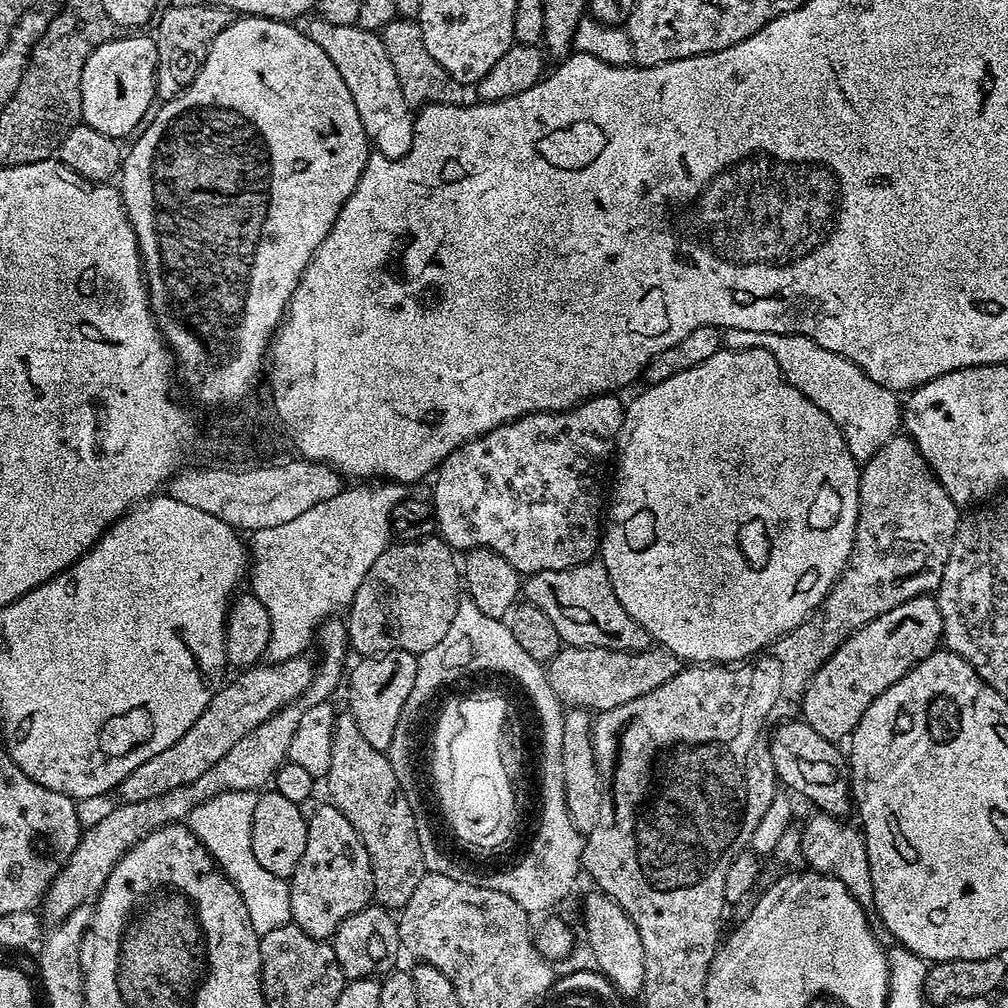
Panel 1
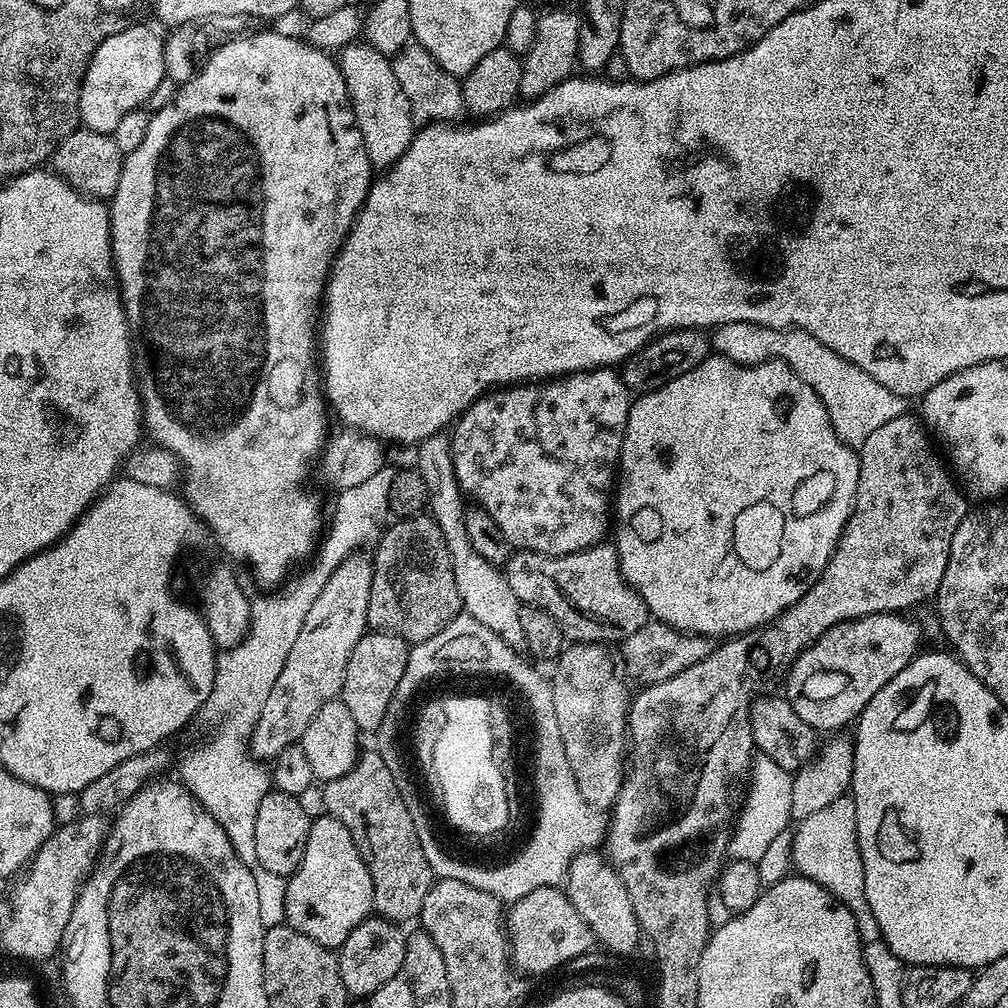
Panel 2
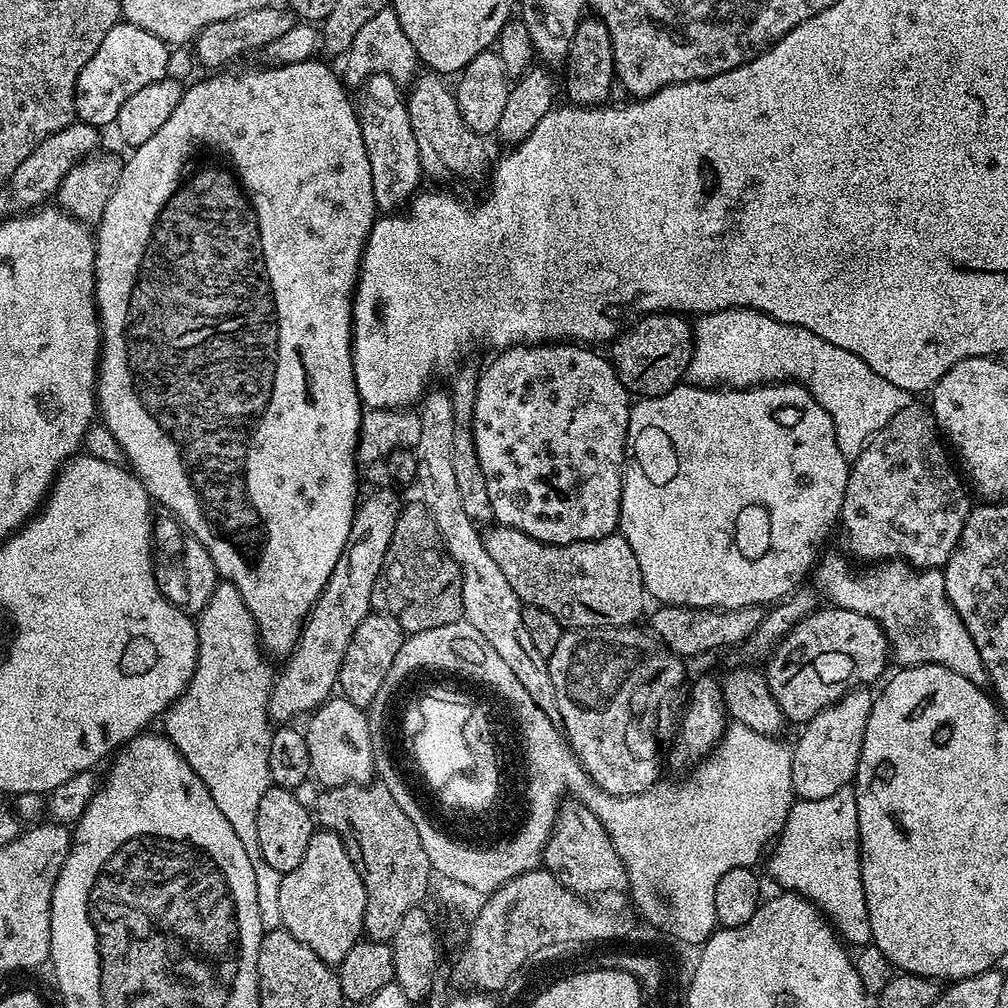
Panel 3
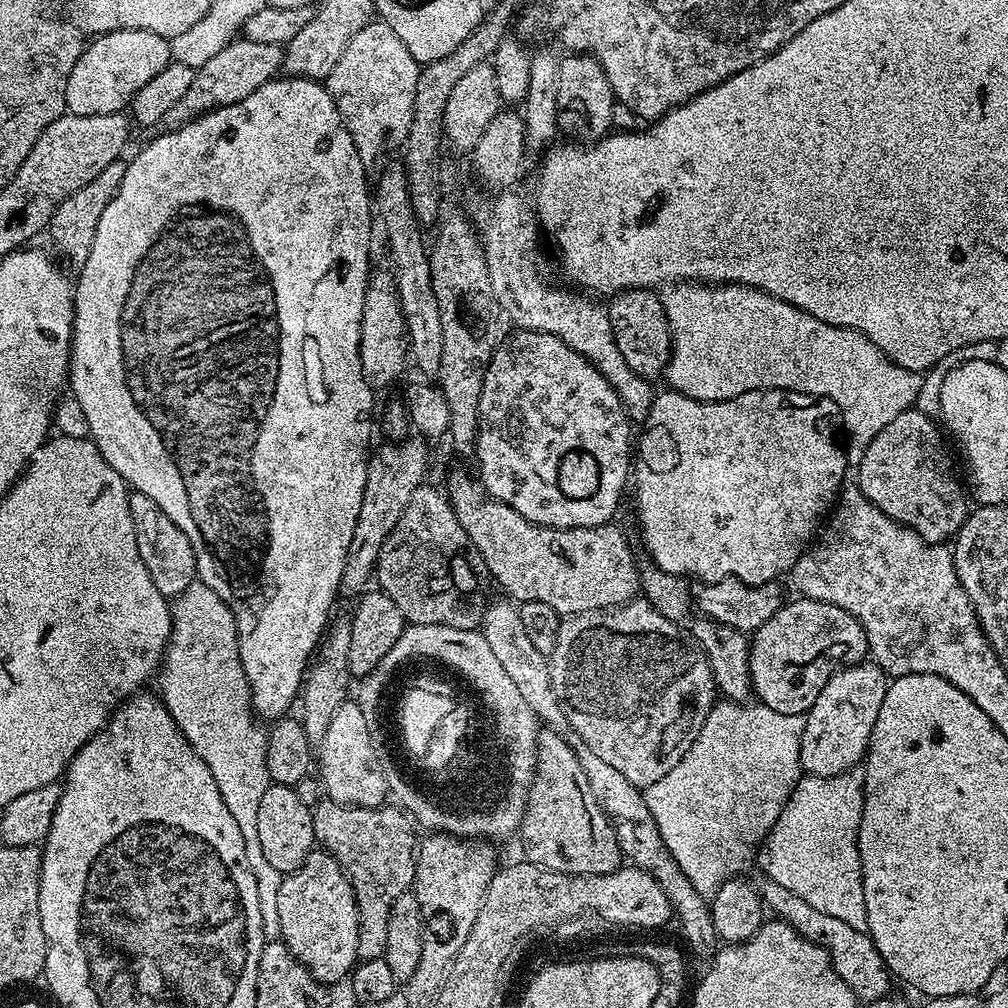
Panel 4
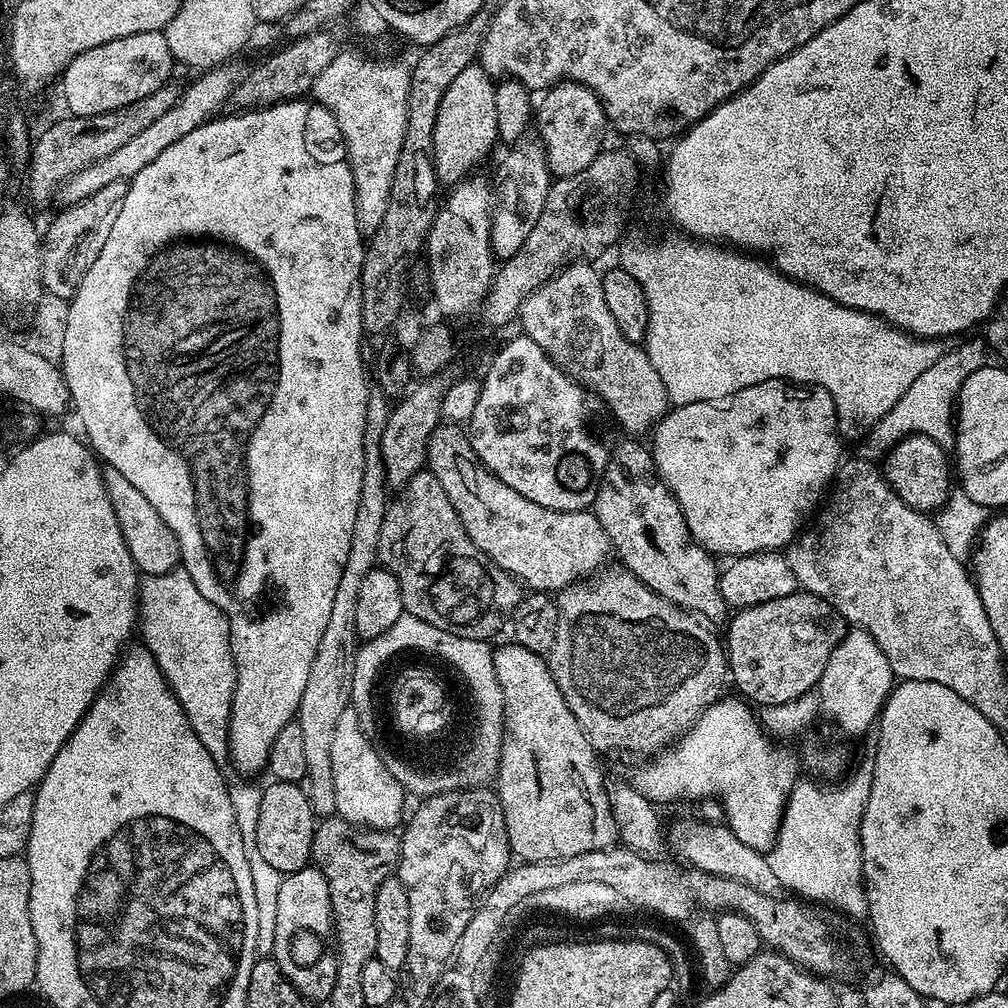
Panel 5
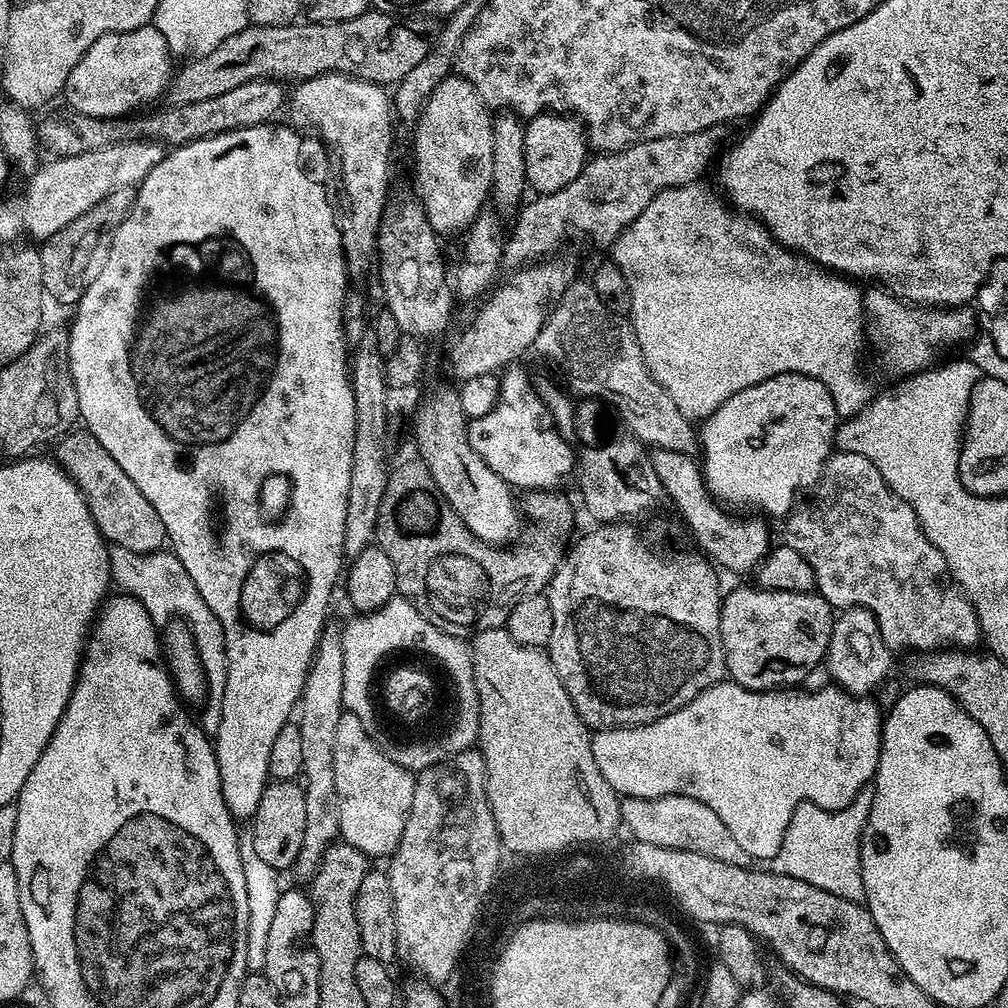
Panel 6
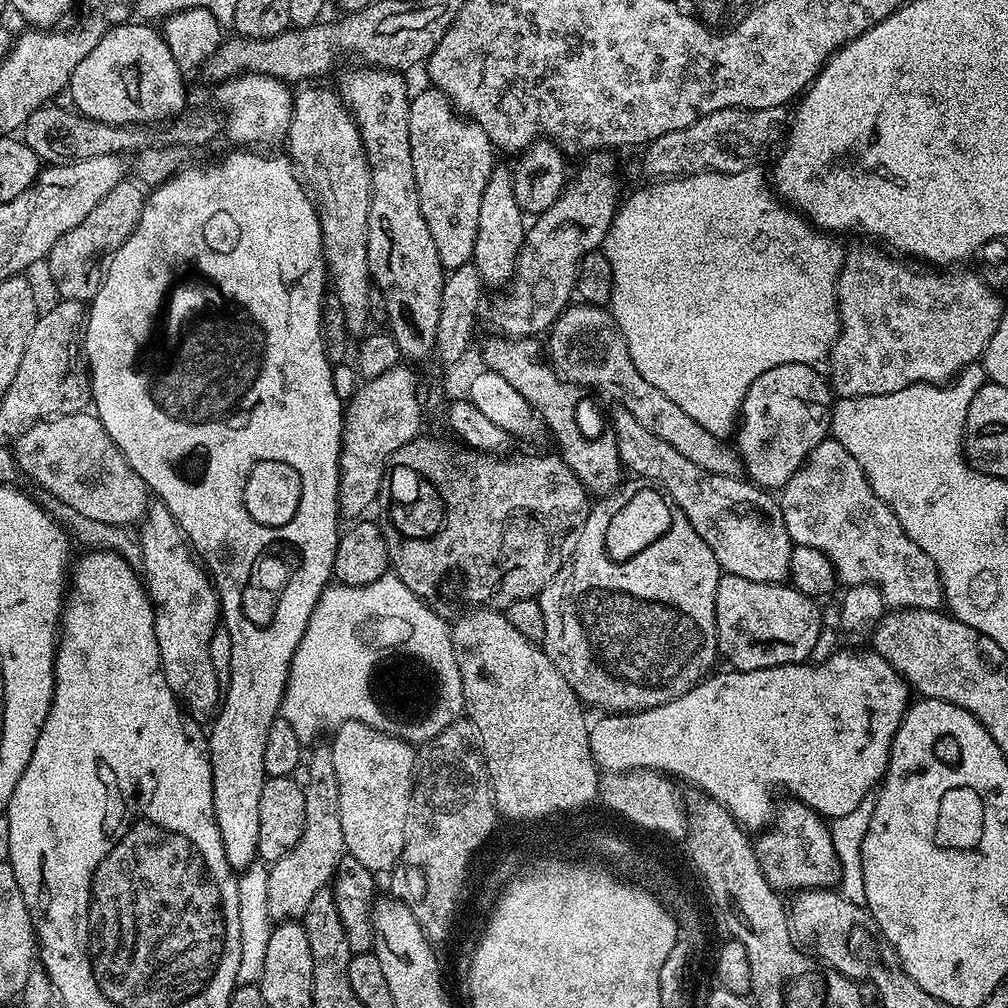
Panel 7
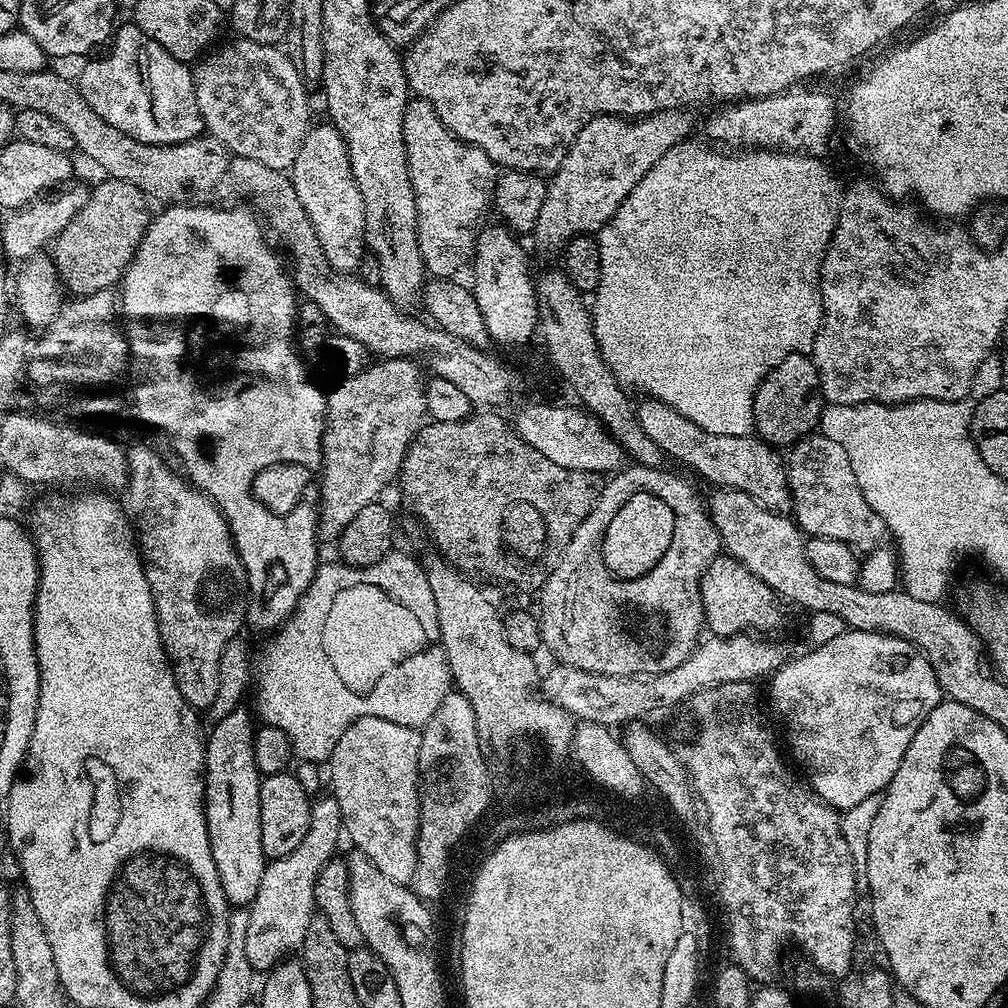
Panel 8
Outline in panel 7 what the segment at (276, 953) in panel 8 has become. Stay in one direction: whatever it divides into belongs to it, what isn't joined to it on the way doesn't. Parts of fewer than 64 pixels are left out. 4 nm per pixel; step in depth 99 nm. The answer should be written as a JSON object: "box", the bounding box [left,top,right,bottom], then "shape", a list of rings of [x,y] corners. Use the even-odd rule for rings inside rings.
{"box":[268,743,346,922],"shape":[[[327,743],[319,744],[311,749],[306,760],[308,784],[306,780],[303,785],[306,798],[306,826],[302,830],[302,838],[298,838],[298,846],[294,846],[290,854],[278,858],[268,868],[270,914],[276,922],[299,921],[306,906],[310,906],[314,899],[314,894],[329,887],[340,861],[346,855],[342,838],[342,814],[338,810],[338,774],[334,774],[332,749]]]}

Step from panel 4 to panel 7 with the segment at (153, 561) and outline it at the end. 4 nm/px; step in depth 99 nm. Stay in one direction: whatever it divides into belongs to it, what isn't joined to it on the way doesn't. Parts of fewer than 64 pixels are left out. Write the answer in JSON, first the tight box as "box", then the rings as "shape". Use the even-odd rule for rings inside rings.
{"box":[14,411,150,528],"shape":[[[91,411],[75,412],[69,416],[58,416],[51,420],[40,420],[30,431],[15,437],[14,455],[16,467],[24,472],[37,484],[37,489],[54,494],[66,506],[78,510],[86,518],[95,518],[98,522],[112,524],[116,528],[124,528],[133,524],[139,525],[143,521],[150,507],[150,493],[144,485],[144,480],[126,462],[122,450],[106,434],[106,426]]]}

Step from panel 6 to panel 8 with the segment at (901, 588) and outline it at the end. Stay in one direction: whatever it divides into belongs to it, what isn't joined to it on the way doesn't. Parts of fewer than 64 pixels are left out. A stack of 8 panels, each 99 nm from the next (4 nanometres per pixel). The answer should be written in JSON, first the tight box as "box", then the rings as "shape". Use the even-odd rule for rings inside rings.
{"box":[786,434,886,554],"shape":[[[809,434],[791,445],[789,452],[792,453],[787,453],[786,467],[788,488],[792,492],[790,512],[796,527],[805,537],[832,538],[834,542],[853,545],[860,554],[877,551],[879,544],[876,543],[886,536],[884,520],[874,514],[866,498],[862,498],[846,450],[831,438]]]}

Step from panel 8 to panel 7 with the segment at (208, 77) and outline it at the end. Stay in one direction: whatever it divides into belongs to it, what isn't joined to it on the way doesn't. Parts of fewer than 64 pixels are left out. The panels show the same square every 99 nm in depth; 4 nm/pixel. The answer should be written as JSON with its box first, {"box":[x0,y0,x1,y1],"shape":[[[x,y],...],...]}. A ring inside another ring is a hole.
{"box":[215,70,294,146],"shape":[[[245,70],[219,81],[215,88],[215,103],[226,117],[226,136],[228,132],[229,138],[236,143],[233,145],[264,146],[260,144],[276,144],[279,140],[281,143],[287,137],[292,121],[294,92],[288,89],[291,87],[285,81],[261,72]]]}

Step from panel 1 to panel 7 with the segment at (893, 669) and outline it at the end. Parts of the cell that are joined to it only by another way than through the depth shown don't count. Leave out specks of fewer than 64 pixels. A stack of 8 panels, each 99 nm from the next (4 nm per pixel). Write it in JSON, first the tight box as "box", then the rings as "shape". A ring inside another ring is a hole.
{"box":[716,575,826,672],"shape":[[[721,575],[716,591],[716,647],[719,655],[729,660],[738,672],[766,670],[787,664],[803,664],[818,642],[818,634],[825,631],[826,624],[820,617],[820,608],[815,599],[792,587],[791,583],[767,584],[750,582],[750,578]]]}

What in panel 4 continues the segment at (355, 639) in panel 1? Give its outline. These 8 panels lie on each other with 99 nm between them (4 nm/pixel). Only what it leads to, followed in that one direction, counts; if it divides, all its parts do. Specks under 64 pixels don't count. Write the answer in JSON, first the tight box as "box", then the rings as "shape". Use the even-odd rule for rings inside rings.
{"box":[374,482,490,630],"shape":[[[425,482],[410,494],[410,502],[406,502],[406,510],[402,510],[402,518],[398,518],[398,526],[394,526],[394,530],[390,530],[390,538],[382,542],[374,573],[375,583],[376,580],[380,583],[377,584],[379,591],[394,598],[394,606],[402,610],[408,624],[441,624],[454,626],[454,630],[479,629],[484,609],[490,603],[488,567],[474,542],[470,542],[466,530],[462,530],[462,522],[458,522],[447,495],[441,489],[439,492],[431,488],[430,484]]]}

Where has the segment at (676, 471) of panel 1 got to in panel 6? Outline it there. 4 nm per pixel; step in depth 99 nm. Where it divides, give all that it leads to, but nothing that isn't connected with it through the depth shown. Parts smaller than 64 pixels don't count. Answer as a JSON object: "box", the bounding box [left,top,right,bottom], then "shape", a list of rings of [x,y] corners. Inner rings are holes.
{"box":[699,372,837,517],"shape":[[[787,372],[766,378],[766,382],[758,382],[758,386],[746,386],[746,390],[738,390],[734,398],[726,398],[699,429],[704,483],[721,505],[745,504],[748,510],[761,508],[765,517],[787,517],[798,503],[796,495],[807,493],[819,482],[824,464],[834,451],[837,423],[830,390],[806,374]]]}

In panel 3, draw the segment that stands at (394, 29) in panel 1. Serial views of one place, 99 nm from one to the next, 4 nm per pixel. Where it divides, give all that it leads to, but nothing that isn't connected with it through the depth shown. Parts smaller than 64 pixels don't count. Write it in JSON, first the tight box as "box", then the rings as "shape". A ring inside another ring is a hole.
{"box":[406,70,498,185],"shape":[[[424,70],[411,81],[412,89],[406,92],[410,130],[414,130],[414,139],[418,141],[421,173],[427,179],[429,176],[432,180],[444,180],[449,172],[460,180],[483,185],[498,156],[497,141],[470,130],[470,126],[462,122],[455,91],[444,80],[447,79],[443,75]]]}

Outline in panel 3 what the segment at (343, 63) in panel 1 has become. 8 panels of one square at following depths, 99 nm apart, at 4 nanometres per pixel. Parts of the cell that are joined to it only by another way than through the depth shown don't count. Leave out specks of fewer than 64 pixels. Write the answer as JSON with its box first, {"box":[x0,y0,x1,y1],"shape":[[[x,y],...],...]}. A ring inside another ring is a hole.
{"box":[354,74,422,214],"shape":[[[374,74],[359,85],[354,96],[356,117],[360,120],[366,158],[370,158],[370,182],[374,182],[374,202],[384,214],[403,209],[421,187],[422,173],[418,158],[418,141],[410,130],[410,114],[401,85],[386,74]]]}

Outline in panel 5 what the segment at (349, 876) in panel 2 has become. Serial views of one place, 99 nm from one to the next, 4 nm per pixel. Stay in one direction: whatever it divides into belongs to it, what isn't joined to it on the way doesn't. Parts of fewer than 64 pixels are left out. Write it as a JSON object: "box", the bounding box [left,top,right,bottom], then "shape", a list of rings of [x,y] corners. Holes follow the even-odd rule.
{"box":[272,866,338,1002],"shape":[[[315,866],[300,868],[296,872],[289,872],[284,876],[282,887],[278,890],[278,922],[274,925],[274,946],[272,947],[272,956],[276,965],[282,970],[285,978],[292,983],[294,990],[298,990],[298,994],[303,996],[309,1002],[326,1002],[330,998],[330,994],[334,990],[334,978],[338,974],[338,966],[336,965],[335,955],[320,956],[313,964],[295,964],[292,961],[292,939],[299,932],[309,932],[312,936],[324,936],[333,931],[332,926],[332,907],[330,906],[330,886],[326,882],[326,878],[320,873],[320,869]]]}

